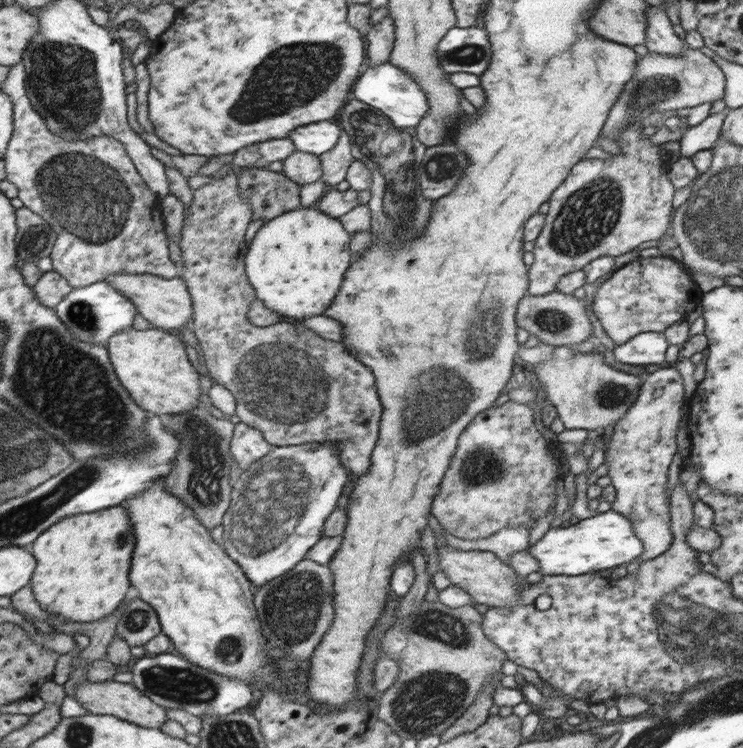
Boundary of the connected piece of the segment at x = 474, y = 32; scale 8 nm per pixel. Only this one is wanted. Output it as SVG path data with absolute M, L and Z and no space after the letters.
M454 26L440 40L436 55L445 72L479 77L488 68L491 52L487 31L483 27Z

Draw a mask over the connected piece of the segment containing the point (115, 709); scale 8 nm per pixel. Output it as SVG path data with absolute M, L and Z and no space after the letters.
M106 680L105 682L85 681L85 685L78 688L78 700L81 705L91 714L107 714L120 717L121 720L132 721L133 724L145 728L161 729L170 719L168 709L163 708L144 692L141 692L135 684Z

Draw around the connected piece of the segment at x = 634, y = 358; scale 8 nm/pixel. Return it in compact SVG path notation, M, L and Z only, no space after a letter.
M643 332L633 336L627 343L617 345L613 350L614 359L623 364L639 366L663 362L666 343L662 332Z

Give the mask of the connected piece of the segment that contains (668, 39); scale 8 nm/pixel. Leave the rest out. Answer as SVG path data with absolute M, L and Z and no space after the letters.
M646 8L646 40L645 47L648 52L661 55L679 57L684 41L679 39L667 19L667 15L660 8Z

